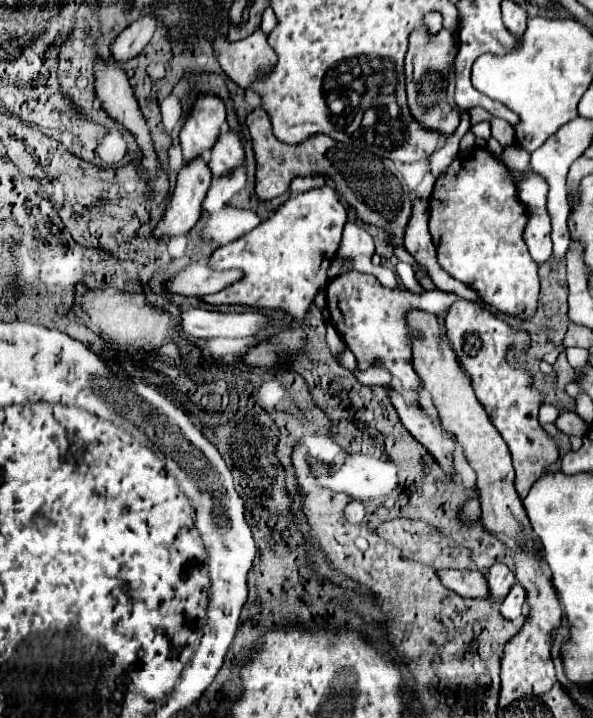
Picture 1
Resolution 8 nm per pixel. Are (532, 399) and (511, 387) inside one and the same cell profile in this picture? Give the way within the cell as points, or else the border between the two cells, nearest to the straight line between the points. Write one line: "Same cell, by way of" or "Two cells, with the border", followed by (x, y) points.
Same cell, by way of (522, 391)

